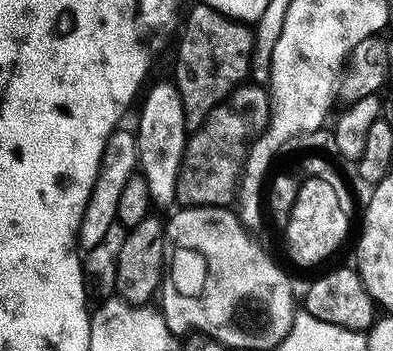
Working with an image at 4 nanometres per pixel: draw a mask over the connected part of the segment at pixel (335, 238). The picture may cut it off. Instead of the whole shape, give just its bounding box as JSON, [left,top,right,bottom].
[283,176,349,267]

